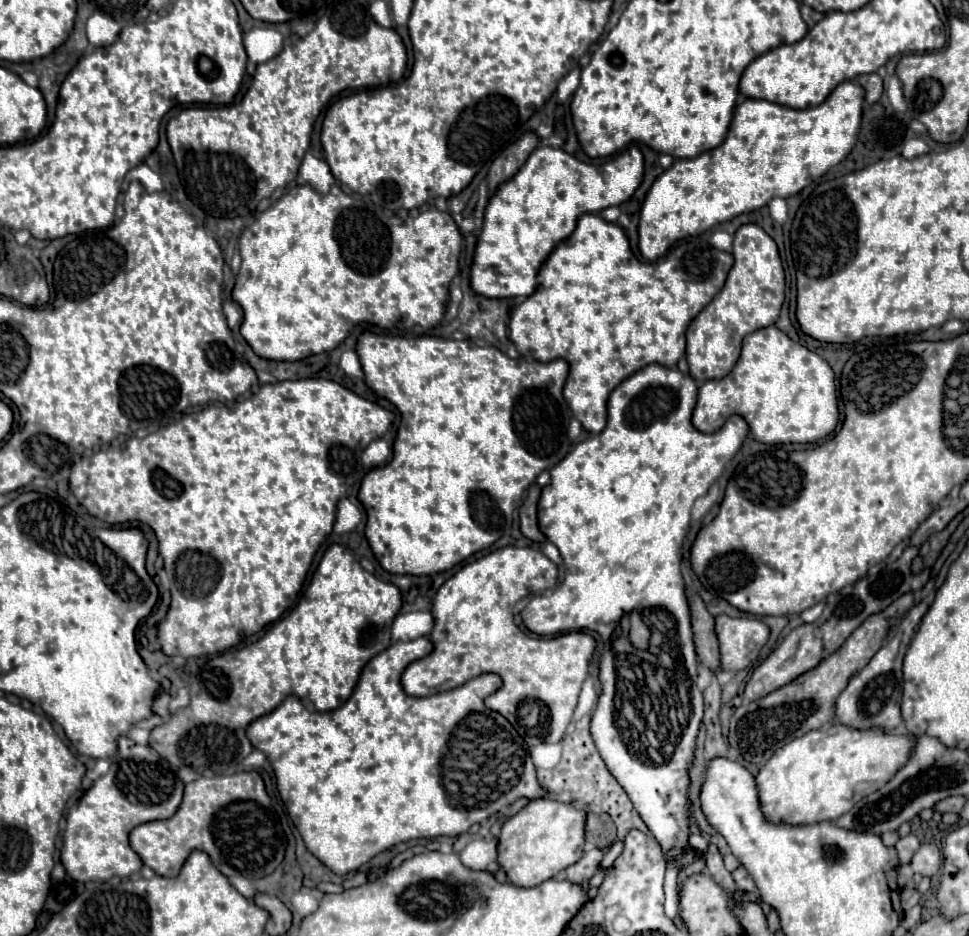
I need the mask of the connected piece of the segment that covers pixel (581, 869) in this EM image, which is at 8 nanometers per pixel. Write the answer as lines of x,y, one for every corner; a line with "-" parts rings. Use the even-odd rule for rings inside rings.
600,849
586,851
578,863
574,863
574,865
570,865
566,869
566,879
570,883
576,883
576,885
588,883
588,879
598,871
600,859
602,859
602,851

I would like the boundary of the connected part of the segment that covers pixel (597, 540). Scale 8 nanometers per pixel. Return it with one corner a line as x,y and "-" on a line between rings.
646,365
644,369
640,369
638,373
630,375
624,383
620,383
608,399
608,423
604,427
602,433
588,437
586,441
578,443
558,465
554,465
550,469
552,481
548,487
542,489
542,497
538,503
538,525
540,531
546,535
546,539
550,543
554,543
562,555
562,559
566,561
566,579
562,581
560,587
556,587
552,593
548,595
538,595
532,597
528,601
528,605
522,609
522,621
524,625
538,635
556,635
562,631
582,631
582,629
590,629
596,631
602,637
602,653
600,653
600,671
598,671
598,679
602,685
602,693
598,697
598,705
592,713
592,721
590,721
590,733
594,737
594,743
600,751
600,757
604,759
606,767
610,769
610,773
614,773
614,779
622,785
622,789
628,793
630,801
634,803
636,811
640,813
642,821
648,825
648,829
652,831
652,835
658,839
658,843
662,845
664,853
668,859
672,857
680,857
684,855
690,847
686,843
688,839
688,807
686,807
686,791
688,791
688,767
690,761
694,759
694,745
696,745
696,735
702,723
702,691
696,687
696,651
694,651
694,641
692,641
692,629
690,629
690,609
688,609
688,601
686,601
686,593
684,593
684,581
680,575
680,557
678,557
678,547
688,531
690,525
690,509
692,503
706,495
708,487
722,475
726,463
736,455
736,451
740,449
742,441
748,435
748,425
742,417
732,415
722,429
718,429
712,435
704,435
700,431
696,431
690,423
692,417
692,409
696,405
696,383
690,375
682,375
676,369
670,367
662,367
662,365

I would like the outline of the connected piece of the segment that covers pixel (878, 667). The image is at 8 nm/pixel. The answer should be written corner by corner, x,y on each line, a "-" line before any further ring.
918,603
914,605
902,619
902,623
896,629
896,635
870,659
870,663
850,679
850,685
840,693
838,701
834,703
836,709
836,723
850,725
850,729
870,729
878,727
884,733
894,731
898,725
902,725
900,715
900,699
902,699
902,659
908,649
908,643
914,635
914,629
918,627
922,615
926,613
928,605

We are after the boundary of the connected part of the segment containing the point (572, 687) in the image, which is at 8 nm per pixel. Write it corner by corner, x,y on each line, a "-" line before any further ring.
502,547
464,565
436,591
432,603
434,629
430,633
434,649
430,655
412,661
404,669
402,689
412,697
426,697
454,689
482,673
498,673
502,677
502,687
486,699
488,707
504,715
528,745
560,741
572,721
578,693
588,673
588,661
596,645
594,637
588,633
564,633
552,639
534,639
514,623
512,615
512,603
518,603
528,593
542,593
548,587
554,589
556,581
558,567
541,550
530,547

